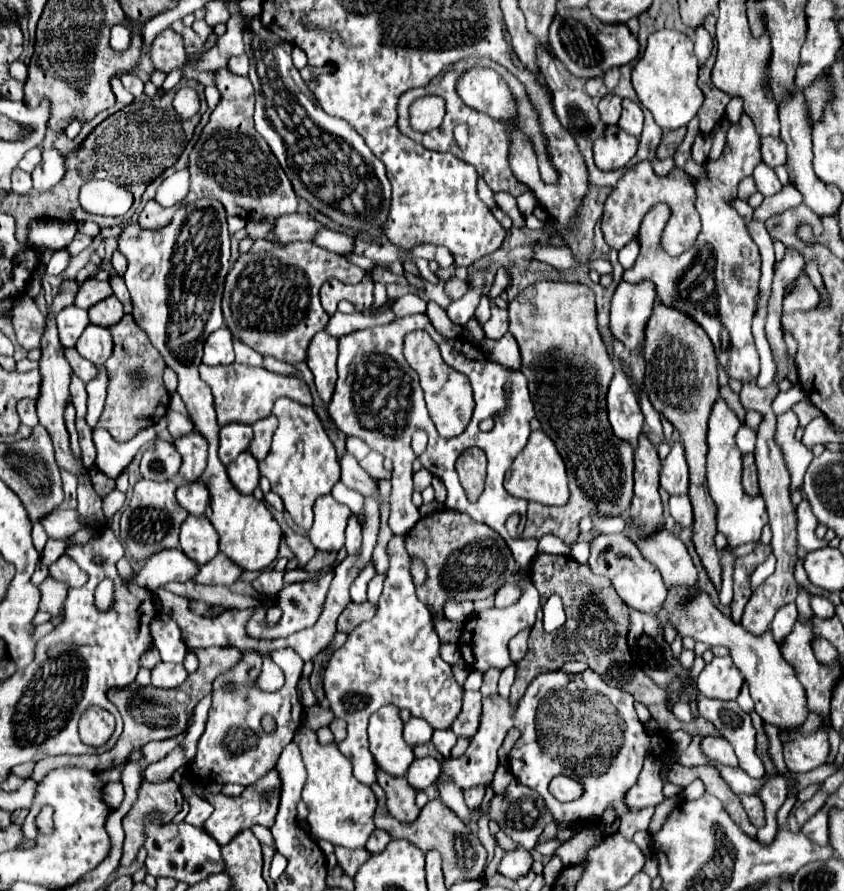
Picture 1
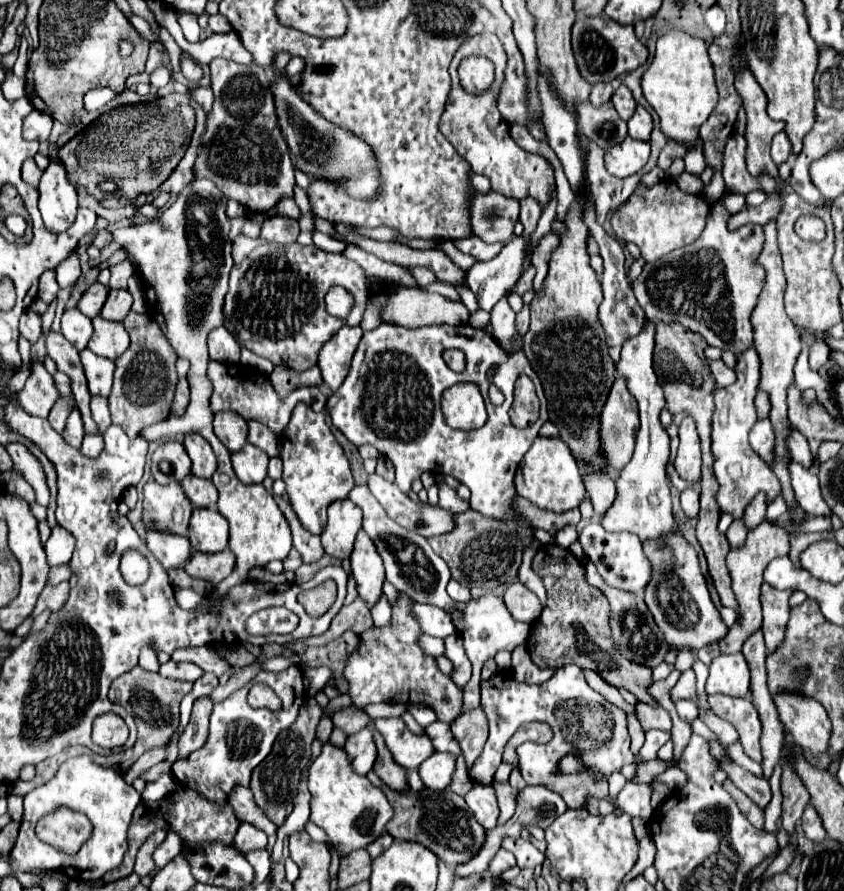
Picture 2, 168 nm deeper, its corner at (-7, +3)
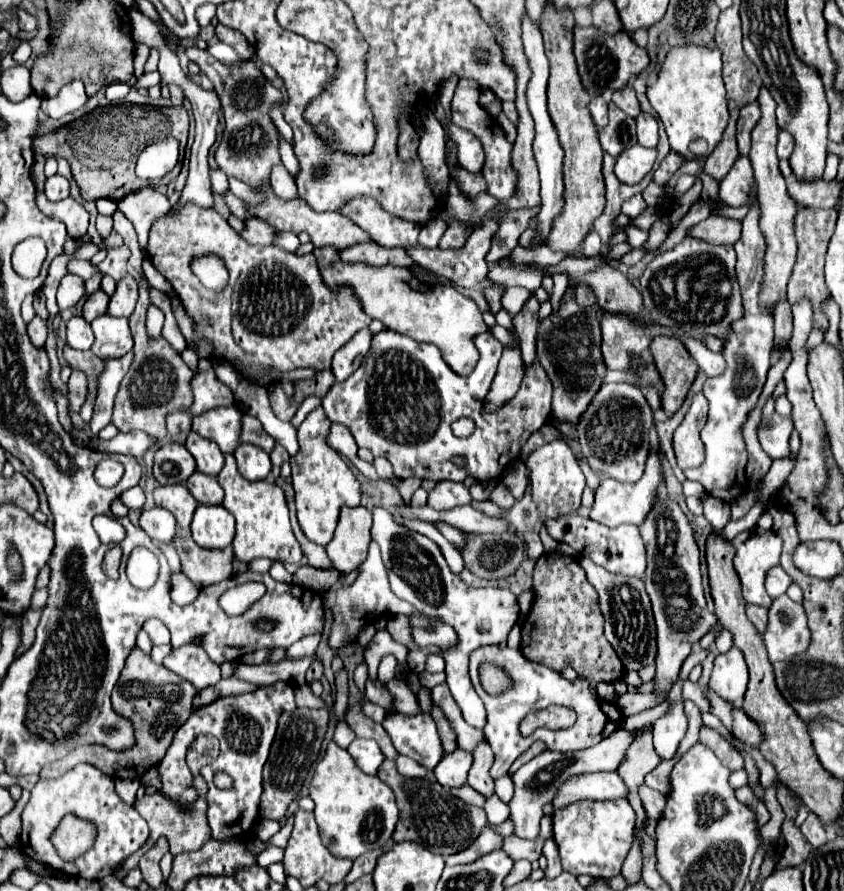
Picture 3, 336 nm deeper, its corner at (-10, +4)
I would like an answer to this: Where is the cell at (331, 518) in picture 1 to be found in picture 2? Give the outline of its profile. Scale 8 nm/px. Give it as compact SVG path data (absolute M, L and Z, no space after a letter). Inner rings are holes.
M349 499L329 505L329 521L321 533L321 543L327 555L345 559L353 551L353 541L361 529L361 509Z

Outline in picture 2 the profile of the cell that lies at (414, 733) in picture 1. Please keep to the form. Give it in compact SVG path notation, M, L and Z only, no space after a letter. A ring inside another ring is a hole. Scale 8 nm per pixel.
M407 705L407 711L415 717L415 721L417 721L421 727L427 727L427 725L431 725L431 723L437 719L435 713L429 711L429 709L425 709L423 705Z

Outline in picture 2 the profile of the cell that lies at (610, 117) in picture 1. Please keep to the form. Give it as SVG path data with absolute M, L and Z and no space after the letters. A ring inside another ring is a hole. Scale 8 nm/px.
M621 85L615 93L613 93L613 97L611 97L611 103L615 105L615 109L617 109L617 113L627 121L633 113L635 113L635 99L633 99L633 95L631 95L631 91L625 87L625 85Z

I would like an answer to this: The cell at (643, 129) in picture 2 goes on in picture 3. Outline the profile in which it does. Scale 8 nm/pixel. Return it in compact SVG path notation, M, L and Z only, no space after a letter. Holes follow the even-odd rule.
M642 112L638 118L638 144L644 148L656 148L658 144L658 122L654 116Z

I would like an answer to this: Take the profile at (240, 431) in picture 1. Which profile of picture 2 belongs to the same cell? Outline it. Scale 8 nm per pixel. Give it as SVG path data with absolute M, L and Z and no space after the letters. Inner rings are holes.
M233 411L215 413L213 427L215 427L215 435L221 437L221 443L229 449L229 453L239 453L239 449L247 443L247 435L249 435L247 421Z

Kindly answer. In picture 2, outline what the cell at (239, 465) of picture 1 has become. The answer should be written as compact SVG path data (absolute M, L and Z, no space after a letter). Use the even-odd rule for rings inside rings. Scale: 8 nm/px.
M247 443L239 453L235 453L233 457L233 469L237 473L237 477L243 483L261 483L267 477L267 463L269 457L257 449L255 445Z

